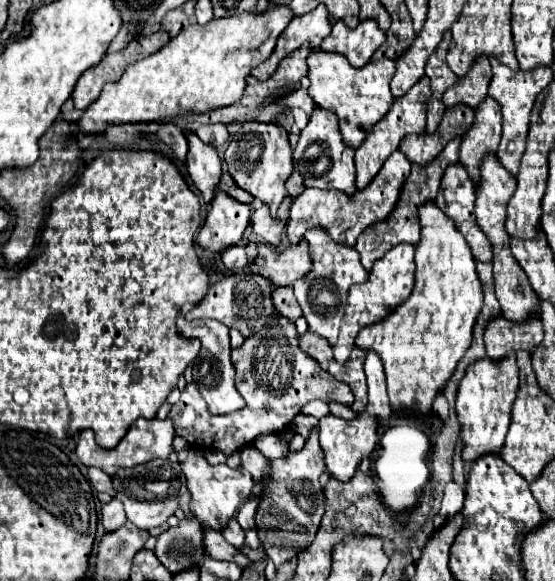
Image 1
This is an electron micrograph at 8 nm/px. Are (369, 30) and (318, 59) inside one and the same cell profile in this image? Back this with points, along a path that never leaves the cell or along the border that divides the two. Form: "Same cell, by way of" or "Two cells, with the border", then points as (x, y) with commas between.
Two cells, with the border (320, 48), (323, 48), (323, 51), (341, 52), (341, 55), (345, 55), (353, 67), (358, 68), (364, 67), (375, 57)

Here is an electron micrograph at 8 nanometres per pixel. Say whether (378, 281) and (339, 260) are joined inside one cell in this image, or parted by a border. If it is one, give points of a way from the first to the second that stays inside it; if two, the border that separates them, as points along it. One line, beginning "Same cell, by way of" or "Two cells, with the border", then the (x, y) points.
Two cells, with the border (332, 346), (340, 331), (349, 289), (354, 284), (364, 283), (368, 279), (369, 272)

